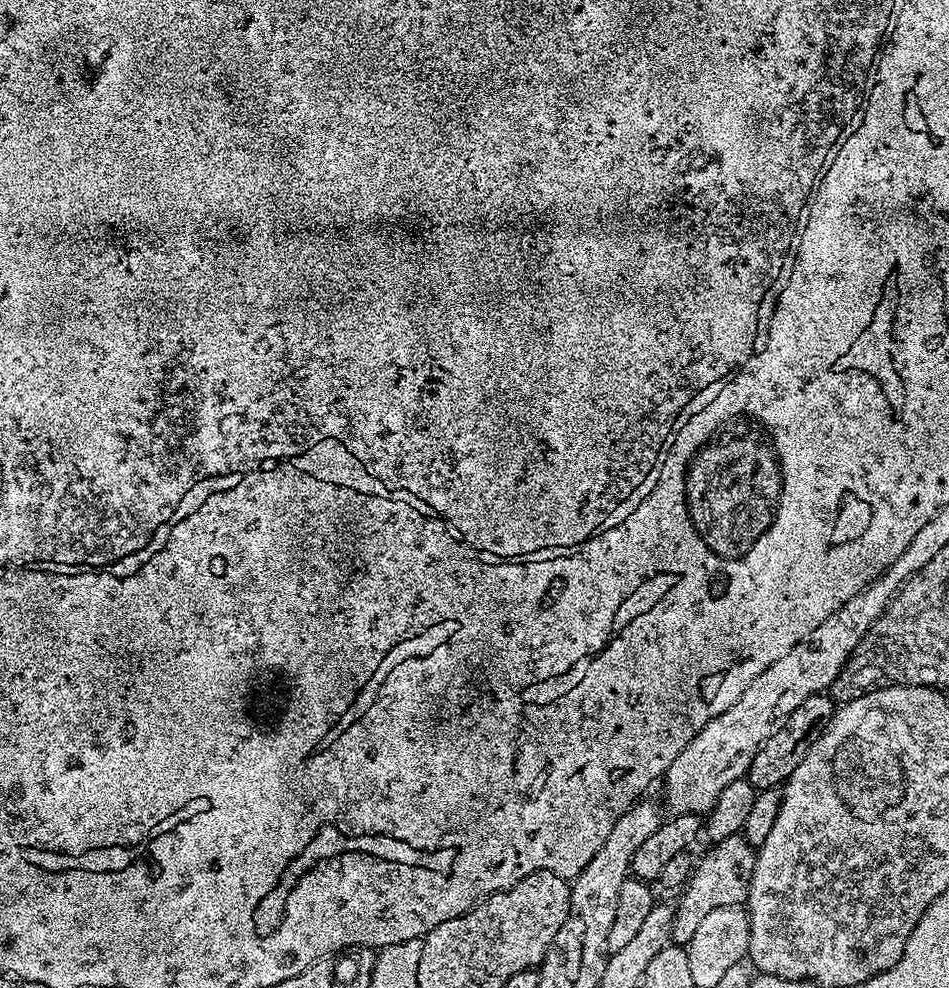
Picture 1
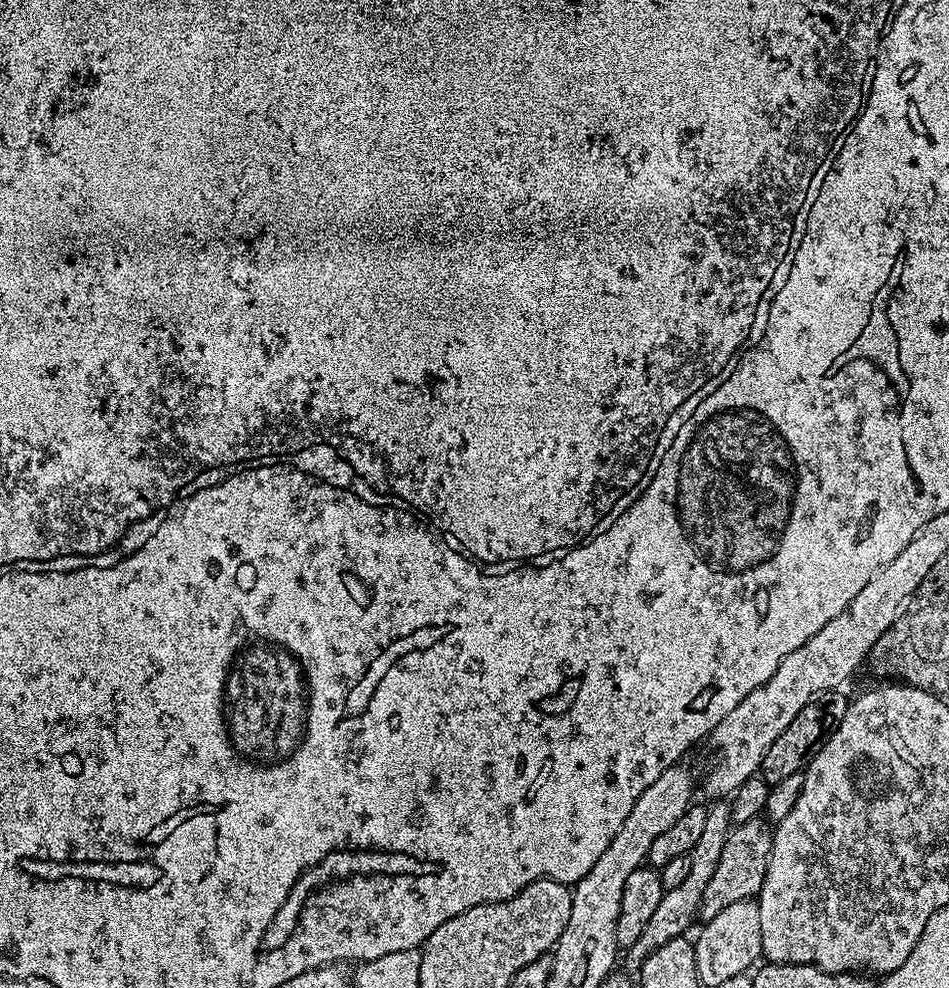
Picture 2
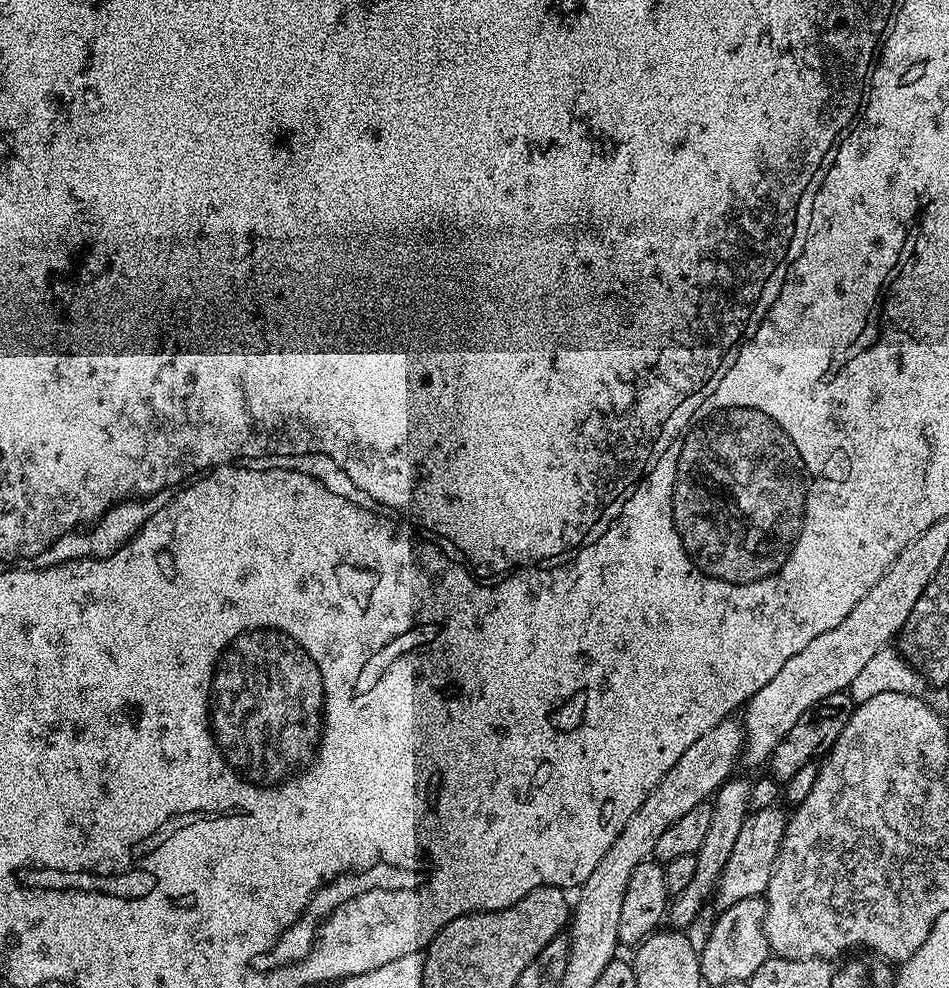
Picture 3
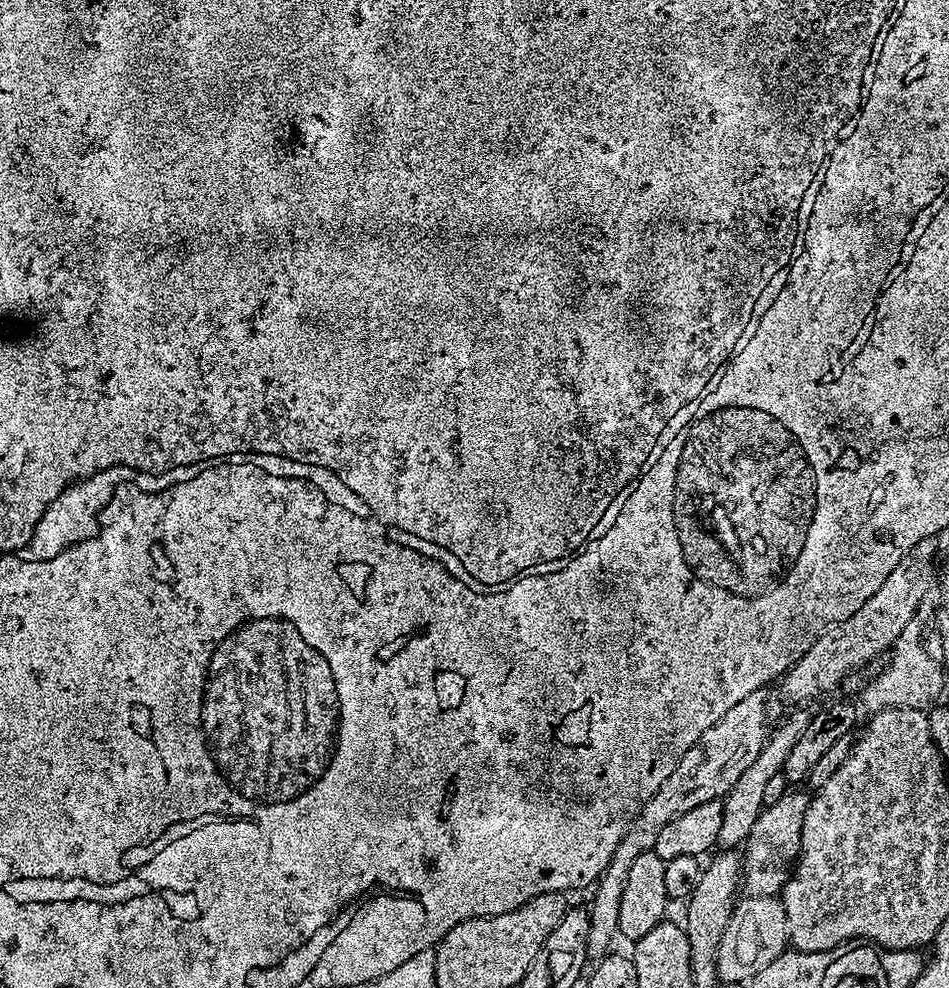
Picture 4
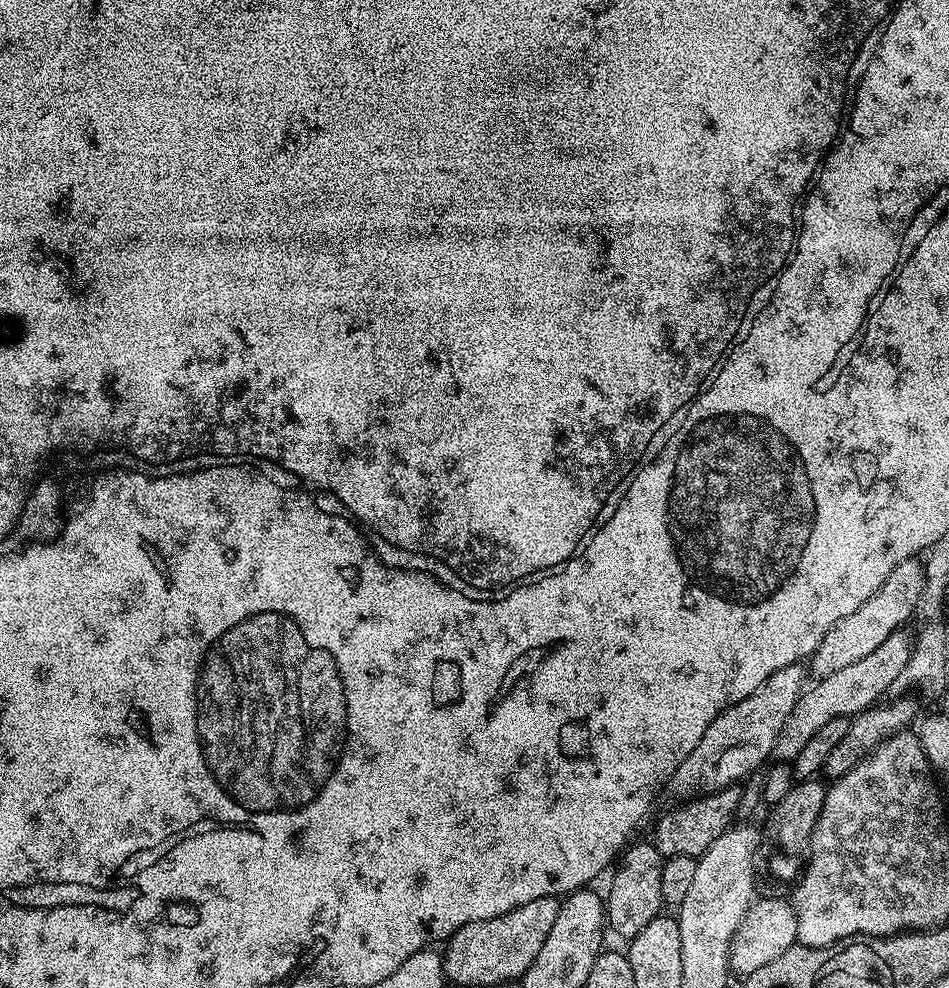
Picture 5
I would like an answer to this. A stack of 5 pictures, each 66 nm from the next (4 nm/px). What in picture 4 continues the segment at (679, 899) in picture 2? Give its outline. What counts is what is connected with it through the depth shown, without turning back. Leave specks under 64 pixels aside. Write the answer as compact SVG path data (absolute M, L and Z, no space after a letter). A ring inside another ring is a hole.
M796 710L790 713L777 727L775 725L764 741L764 746L759 751L758 758L754 758L753 765L738 778L737 782L734 782L734 786L722 798L722 823L720 830L718 830L717 840L717 845L721 849L735 849L749 836L750 829L754 826L754 822L757 821L757 816L765 804L767 783L783 771L787 755L790 754L790 750L794 748L794 744L801 737L801 734L808 728L810 720L811 715L808 710Z

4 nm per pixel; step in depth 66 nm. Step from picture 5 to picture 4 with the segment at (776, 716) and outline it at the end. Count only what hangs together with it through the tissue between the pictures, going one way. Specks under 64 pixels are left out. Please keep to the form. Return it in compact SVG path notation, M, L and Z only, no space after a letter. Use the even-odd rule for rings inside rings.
M764 690L746 694L738 706L730 706L730 710L726 710L726 714L722 714L722 718L718 718L718 722L714 722L714 726L710 726L710 730L706 730L706 734L702 734L702 738L698 738L698 742L694 742L686 754L682 754L670 778L658 786L654 798L642 806L642 810L629 824L626 834L622 834L604 873L594 885L592 904L587 905L588 951L593 957L599 958L609 951L608 939L612 932L614 936L617 931L618 906L622 900L626 874L630 874L630 862L634 862L638 854L655 849L658 834L662 834L662 826L694 810L694 806L702 806L702 802L723 798L734 786L734 782L753 765L754 758L758 758L770 733L768 694Z

